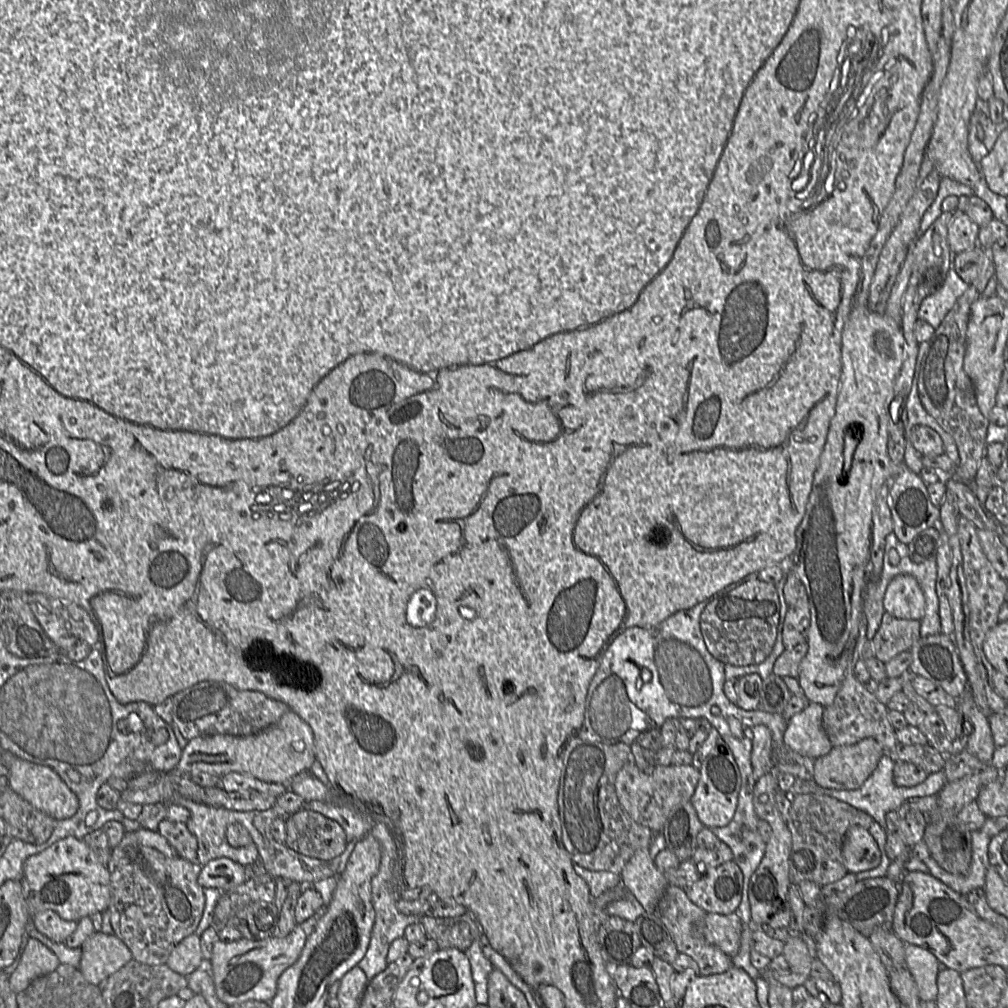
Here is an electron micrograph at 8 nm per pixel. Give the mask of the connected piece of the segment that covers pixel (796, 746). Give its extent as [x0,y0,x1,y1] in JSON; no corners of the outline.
[783,704,833,759]

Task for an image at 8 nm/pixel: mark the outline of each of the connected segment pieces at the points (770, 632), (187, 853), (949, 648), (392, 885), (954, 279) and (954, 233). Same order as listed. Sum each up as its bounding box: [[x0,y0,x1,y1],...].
[[700,579,780,664],[156,818,198,863],[910,633,967,699],[357,822,422,980],[917,266,969,329],[948,210,979,254]]

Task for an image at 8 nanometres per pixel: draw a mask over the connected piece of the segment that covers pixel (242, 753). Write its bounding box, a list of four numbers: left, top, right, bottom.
[176,710,315,784]

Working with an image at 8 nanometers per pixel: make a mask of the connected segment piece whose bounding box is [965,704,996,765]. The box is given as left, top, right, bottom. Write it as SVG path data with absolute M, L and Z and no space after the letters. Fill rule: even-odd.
M975 704L971 710L970 721L973 731L970 734L966 749L987 765L991 765L996 745L991 733L988 717Z

